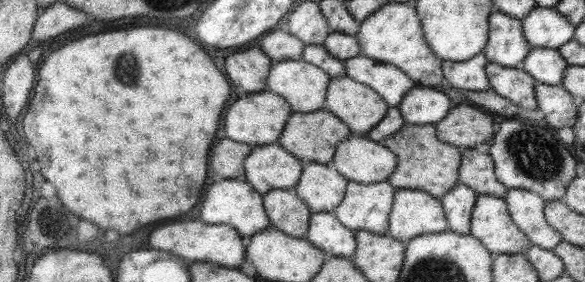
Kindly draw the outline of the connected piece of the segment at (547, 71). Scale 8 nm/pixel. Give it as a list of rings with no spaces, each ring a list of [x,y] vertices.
[[[531,48],[520,68],[536,82],[555,86],[563,79],[568,64],[555,49]]]

